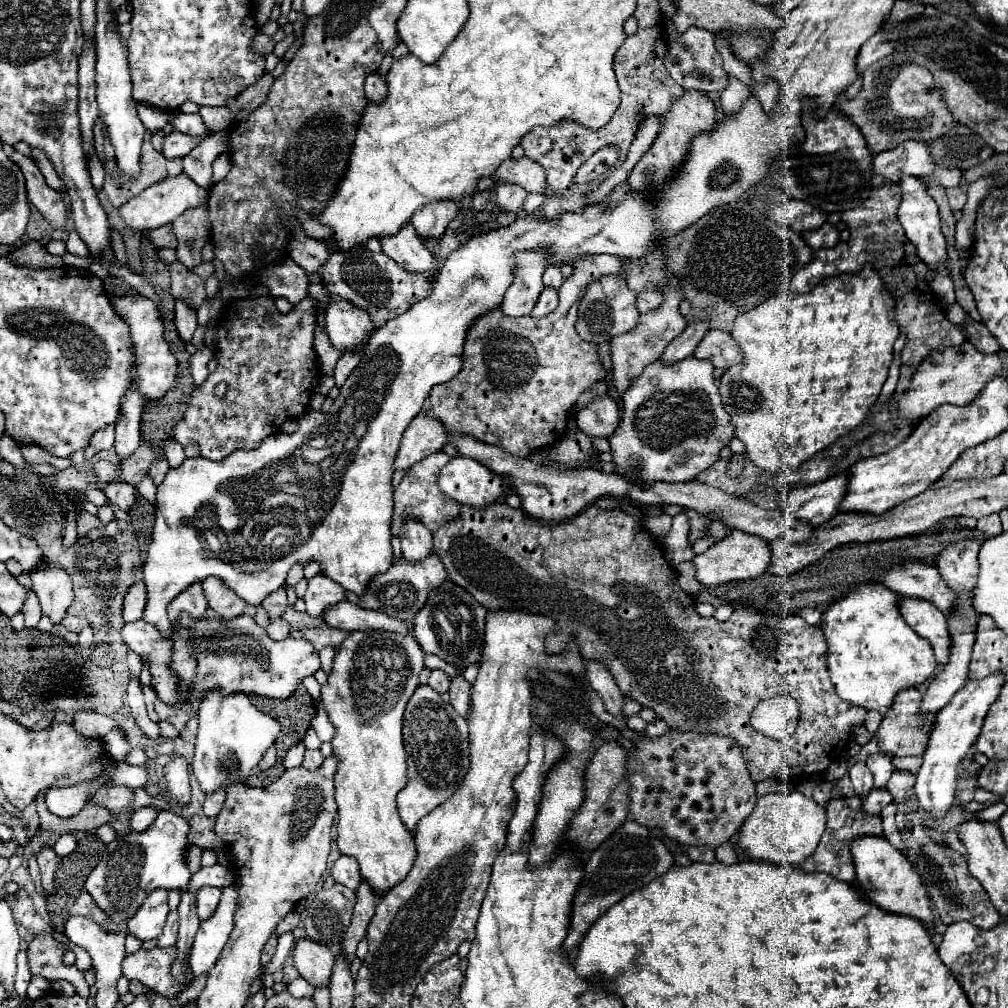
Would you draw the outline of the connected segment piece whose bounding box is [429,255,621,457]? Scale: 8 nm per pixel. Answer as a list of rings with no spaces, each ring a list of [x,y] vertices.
[[[599,255],[585,257],[573,265],[573,275],[563,281],[559,289],[557,309],[541,319],[535,317],[505,317],[501,309],[493,309],[481,317],[469,331],[463,353],[463,369],[453,381],[433,387],[429,395],[429,413],[435,415],[449,433],[469,435],[481,443],[497,445],[517,457],[529,457],[537,449],[557,443],[565,431],[567,413],[581,397],[585,389],[591,389],[599,379],[605,377],[603,365],[597,357],[597,345],[583,341],[575,331],[577,305],[585,287],[607,273],[619,273],[621,259]]]

